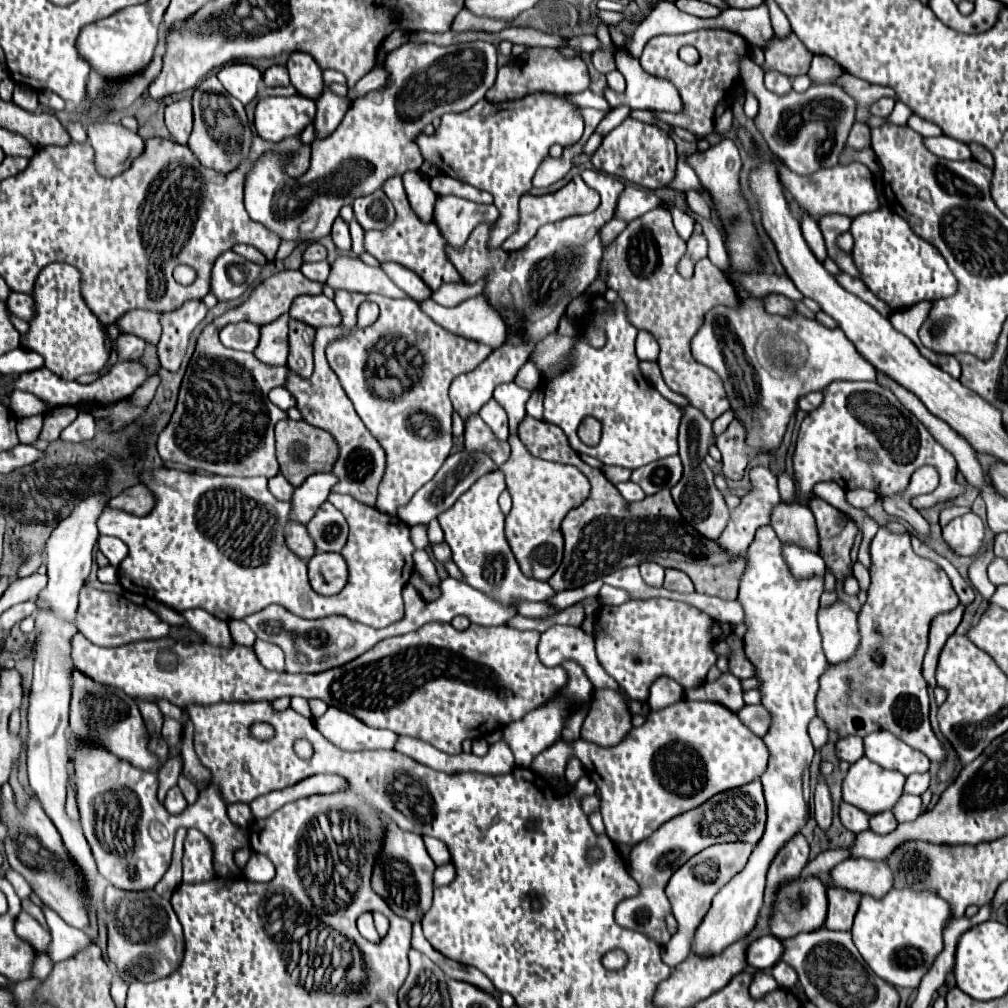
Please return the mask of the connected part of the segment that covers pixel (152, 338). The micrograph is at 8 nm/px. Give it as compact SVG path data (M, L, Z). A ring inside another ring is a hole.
M148 310L126 312L118 320L118 326L122 328L122 332L130 332L148 340L148 344L158 344L160 340L160 314L158 312L148 312Z

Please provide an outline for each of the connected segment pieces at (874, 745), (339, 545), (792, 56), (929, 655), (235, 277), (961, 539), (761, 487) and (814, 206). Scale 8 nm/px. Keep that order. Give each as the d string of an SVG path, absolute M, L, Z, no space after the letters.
M876 730L864 738L864 754L886 770L898 770L904 776L914 772L928 772L930 760L922 752L900 742L888 730Z
M330 502L320 506L306 528L320 552L342 552L348 540L348 522Z
M792 32L786 38L774 36L764 46L764 56L768 66L786 66L788 76L798 76L806 72L806 66L812 62L812 52L800 42L800 38Z
M958 604L954 610L936 616L936 620L932 620L932 624L930 624L930 646L928 646L928 652L924 656L924 670L922 672L924 672L924 678L926 678L928 686L932 686L932 688L936 686L934 672L936 672L936 666L938 666L940 652L942 652L946 640L958 628L964 610L966 610L966 606Z
M224 252L216 258L210 278L210 292L218 300L240 298L246 290L254 286L260 276L262 266L242 258L236 252Z
M968 512L948 522L942 528L942 538L950 548L954 548L956 554L976 556L984 550L984 540L986 540L984 522L974 512Z
M756 466L750 470L750 490L748 494L742 498L742 504L732 512L730 516L730 522L724 530L724 534L718 538L718 542L730 550L732 554L736 556L744 556L748 546L752 544L754 540L754 532L760 528L760 526L768 526L770 524L770 516L772 516L772 510L782 502L780 498L780 490L778 490L778 480L776 480L776 474L770 470L770 468L762 468L762 466Z
M848 162L848 164L838 164L834 168L822 168L816 174L810 176L798 176L792 170L788 170L784 164L780 168L780 176L784 182L784 188L792 192L792 196L818 220L822 214L832 214L840 212L846 216L860 216L864 212L874 212L878 210L878 196L874 190L874 180L872 172L860 164L860 162Z

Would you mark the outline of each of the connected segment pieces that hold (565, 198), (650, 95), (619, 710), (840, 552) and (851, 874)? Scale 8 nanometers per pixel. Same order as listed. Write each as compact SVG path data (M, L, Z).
M576 174L564 188L560 188L554 194L544 194L544 196L530 196L524 194L520 198L520 222L518 228L510 237L502 244L502 248L506 252L518 251L526 246L538 232L540 226L550 224L550 222L558 222L564 220L568 216L576 216L576 214L588 214L592 212L596 206L600 204L600 196L596 190L592 190L590 186L586 186L586 182L580 178L580 174Z
M618 52L616 56L618 70L626 78L626 92L622 96L614 94L612 90L606 90L606 100L612 108L620 104L628 104L630 108L642 108L642 110L658 110L658 112L682 112L684 102L680 100L680 94L668 80L660 80L650 76L642 70L640 62L636 58L630 58L628 54Z
M620 688L594 692L590 710L582 724L582 738L598 746L616 746L632 730L628 698Z
M812 496L808 502L810 512L814 514L816 528L818 528L818 554L826 562L826 566L832 570L834 578L844 582L848 576L852 576L852 546L858 534L856 524L844 516L840 510L830 506L818 496Z
M866 858L846 860L832 868L834 886L854 890L860 894L870 894L874 898L884 898L892 890L892 868L884 862L874 862Z

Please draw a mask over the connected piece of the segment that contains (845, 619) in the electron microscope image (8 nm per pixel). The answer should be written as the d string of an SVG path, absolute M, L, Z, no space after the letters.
M836 602L830 608L818 612L818 624L824 644L824 654L830 664L840 664L852 660L860 646L858 616L848 604Z

